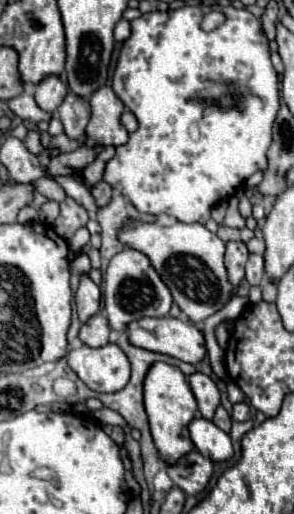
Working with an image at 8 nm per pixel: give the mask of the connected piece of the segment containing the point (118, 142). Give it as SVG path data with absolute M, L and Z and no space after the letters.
M102 86L90 96L92 118L88 124L86 144L104 144L104 146L122 146L128 142L128 130L122 126L120 116L124 112L122 100L116 96L112 86Z

